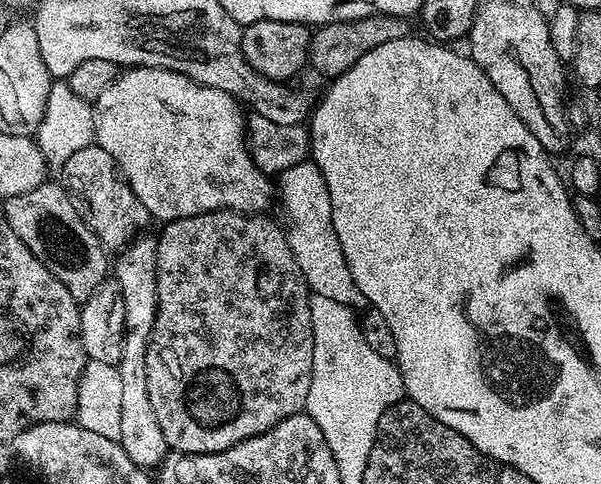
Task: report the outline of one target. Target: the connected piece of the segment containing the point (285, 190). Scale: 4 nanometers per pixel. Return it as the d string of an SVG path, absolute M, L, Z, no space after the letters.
M312 160L292 164L292 168L277 175L276 198L279 203L282 201L282 214L286 217L284 229L292 248L292 256L296 256L296 264L311 295L319 294L328 300L336 300L336 304L349 306L355 312L361 311L367 305L366 297L364 292L360 292L360 288L356 288L356 280L352 280L352 272L348 272L348 260L344 260L340 240L336 240L336 228L332 228L332 200L328 196L328 184L324 184L324 172L320 172L320 168Z

